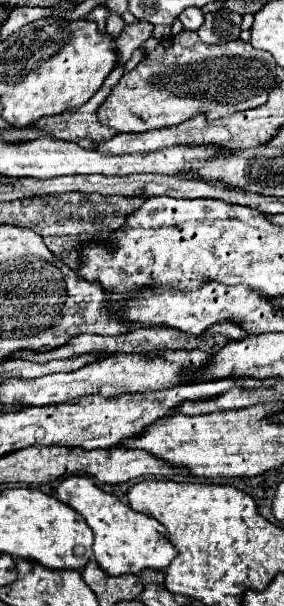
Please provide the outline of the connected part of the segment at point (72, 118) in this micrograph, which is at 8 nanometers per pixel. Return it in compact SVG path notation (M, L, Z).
M119 64L109 74L103 88L89 102L85 102L83 106L79 106L75 110L65 110L63 114L55 114L55 118L41 118L39 122L35 122L35 126L39 130L45 130L47 134L75 142L83 148L93 148L95 142L111 140L117 132L99 124L97 108L111 94L111 88L119 82L121 74L123 74L123 64Z

